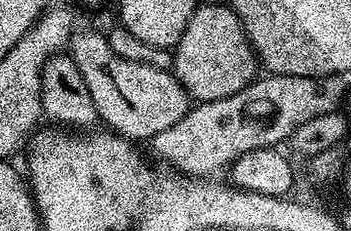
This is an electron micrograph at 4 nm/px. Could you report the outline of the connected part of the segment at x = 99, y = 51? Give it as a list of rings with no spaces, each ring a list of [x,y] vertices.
[[[93,29],[74,32],[67,53],[87,83],[98,118],[105,120],[112,132],[126,139],[148,142],[159,135],[159,131],[167,131],[167,127],[179,123],[191,108],[189,94],[170,70],[156,69],[147,63],[131,63],[131,59],[115,55],[104,32],[96,33]]]

